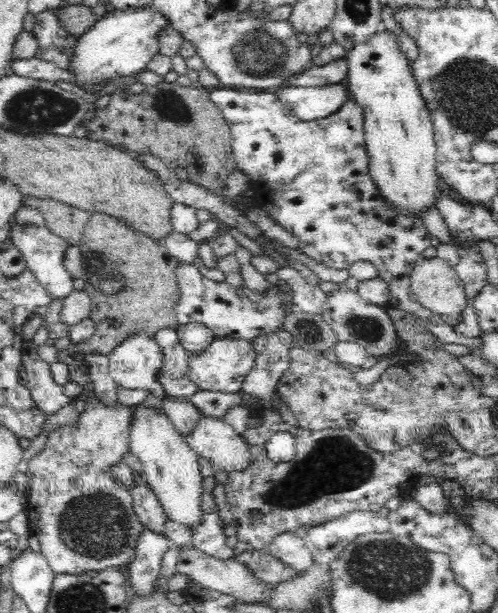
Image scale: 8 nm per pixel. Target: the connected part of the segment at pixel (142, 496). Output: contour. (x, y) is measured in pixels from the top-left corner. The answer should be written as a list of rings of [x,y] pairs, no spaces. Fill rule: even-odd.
[[[137,470],[133,471],[135,478],[133,485],[128,487],[129,493],[132,495],[132,506],[138,515],[139,521],[151,531],[159,535],[167,536],[167,528],[165,525],[166,515],[162,505],[152,492],[152,489],[146,487],[143,477]]]

